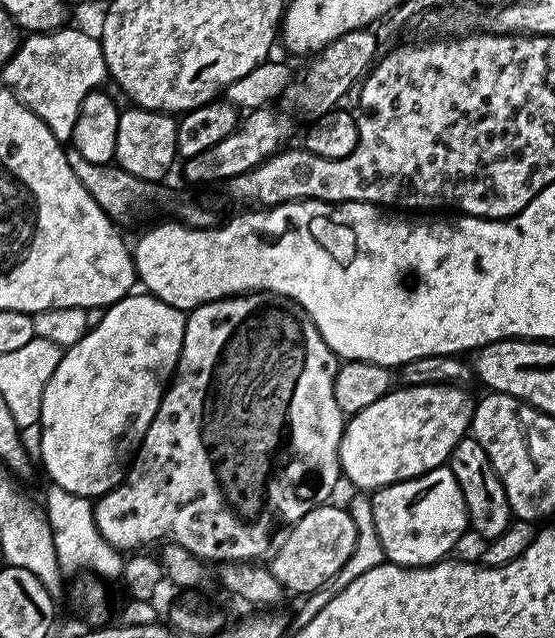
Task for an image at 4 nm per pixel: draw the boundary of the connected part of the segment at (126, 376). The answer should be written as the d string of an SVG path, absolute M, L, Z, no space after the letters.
M150 294L142 295L126 296L106 309L100 315L103 317L64 351L57 370L53 370L53 378L49 378L49 386L45 386L37 425L39 456L43 459L47 480L75 495L98 498L123 483L135 452L145 438L145 430L149 430L179 365L187 325L184 309L169 306Z

